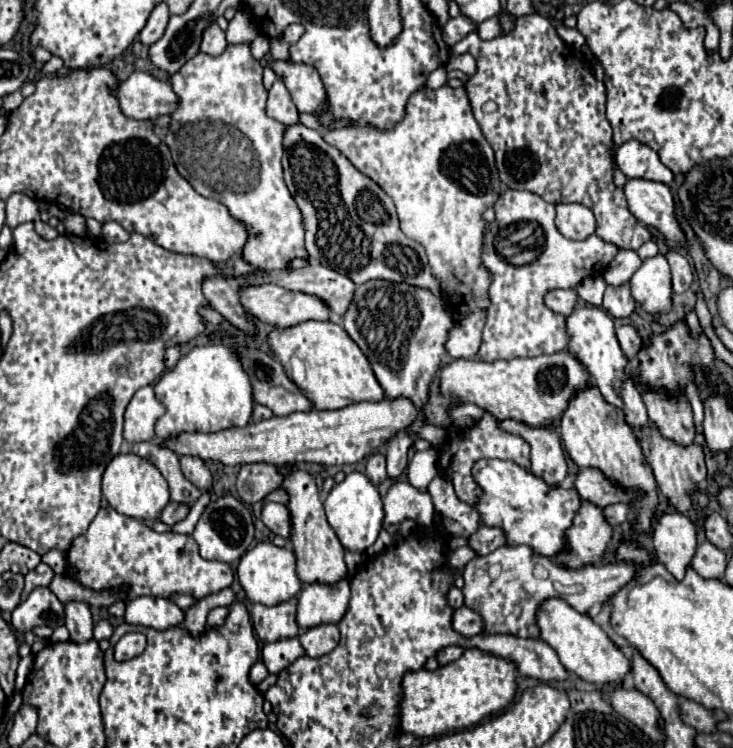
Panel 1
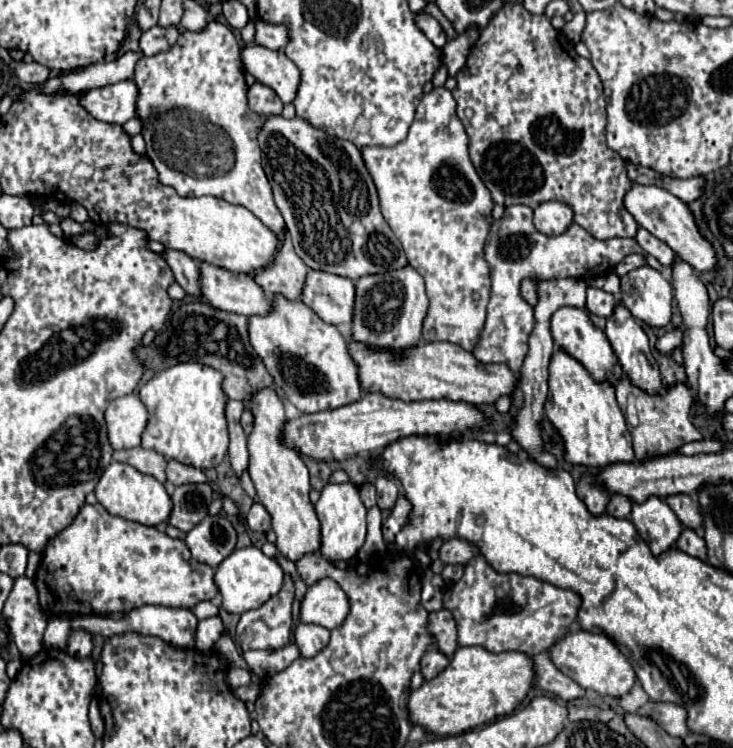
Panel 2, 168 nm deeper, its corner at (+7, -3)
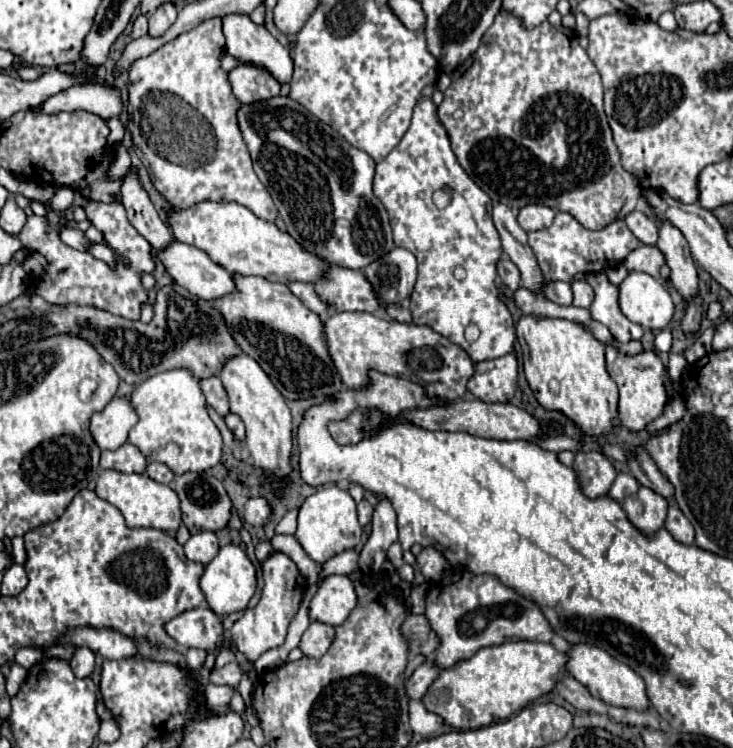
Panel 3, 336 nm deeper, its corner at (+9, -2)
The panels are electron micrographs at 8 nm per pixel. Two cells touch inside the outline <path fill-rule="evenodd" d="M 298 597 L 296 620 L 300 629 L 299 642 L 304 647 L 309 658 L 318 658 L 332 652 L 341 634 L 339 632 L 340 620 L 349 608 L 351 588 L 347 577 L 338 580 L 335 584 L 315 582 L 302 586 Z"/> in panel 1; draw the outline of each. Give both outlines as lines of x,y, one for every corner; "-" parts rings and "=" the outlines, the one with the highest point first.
347,577
335,584
315,582
302,586
296,620
300,631
321,624
339,624
349,608
351,588
=
321,624
300,631
299,642
304,647
307,657
318,658
332,652
340,642
340,637
337,624

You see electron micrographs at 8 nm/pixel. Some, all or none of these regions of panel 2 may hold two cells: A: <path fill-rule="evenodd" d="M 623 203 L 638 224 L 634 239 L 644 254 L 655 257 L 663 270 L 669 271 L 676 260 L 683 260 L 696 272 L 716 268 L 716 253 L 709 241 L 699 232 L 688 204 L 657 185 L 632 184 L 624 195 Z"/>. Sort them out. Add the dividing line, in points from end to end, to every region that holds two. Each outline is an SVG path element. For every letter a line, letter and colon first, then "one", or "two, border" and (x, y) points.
A: two, border (638, 226), (645, 228), (662, 240), (674, 252), (677, 258)

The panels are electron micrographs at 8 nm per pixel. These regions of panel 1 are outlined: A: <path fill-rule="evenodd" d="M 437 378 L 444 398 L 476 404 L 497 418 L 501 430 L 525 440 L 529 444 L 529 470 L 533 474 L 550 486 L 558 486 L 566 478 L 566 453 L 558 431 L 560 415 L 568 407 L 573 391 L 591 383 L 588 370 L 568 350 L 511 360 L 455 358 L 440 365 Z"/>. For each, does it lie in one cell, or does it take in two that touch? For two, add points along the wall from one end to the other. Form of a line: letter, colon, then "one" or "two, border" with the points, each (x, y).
A: two, border (497, 420), (511, 417), (523, 420), (528, 424), (540, 424), (543, 422), (557, 424)

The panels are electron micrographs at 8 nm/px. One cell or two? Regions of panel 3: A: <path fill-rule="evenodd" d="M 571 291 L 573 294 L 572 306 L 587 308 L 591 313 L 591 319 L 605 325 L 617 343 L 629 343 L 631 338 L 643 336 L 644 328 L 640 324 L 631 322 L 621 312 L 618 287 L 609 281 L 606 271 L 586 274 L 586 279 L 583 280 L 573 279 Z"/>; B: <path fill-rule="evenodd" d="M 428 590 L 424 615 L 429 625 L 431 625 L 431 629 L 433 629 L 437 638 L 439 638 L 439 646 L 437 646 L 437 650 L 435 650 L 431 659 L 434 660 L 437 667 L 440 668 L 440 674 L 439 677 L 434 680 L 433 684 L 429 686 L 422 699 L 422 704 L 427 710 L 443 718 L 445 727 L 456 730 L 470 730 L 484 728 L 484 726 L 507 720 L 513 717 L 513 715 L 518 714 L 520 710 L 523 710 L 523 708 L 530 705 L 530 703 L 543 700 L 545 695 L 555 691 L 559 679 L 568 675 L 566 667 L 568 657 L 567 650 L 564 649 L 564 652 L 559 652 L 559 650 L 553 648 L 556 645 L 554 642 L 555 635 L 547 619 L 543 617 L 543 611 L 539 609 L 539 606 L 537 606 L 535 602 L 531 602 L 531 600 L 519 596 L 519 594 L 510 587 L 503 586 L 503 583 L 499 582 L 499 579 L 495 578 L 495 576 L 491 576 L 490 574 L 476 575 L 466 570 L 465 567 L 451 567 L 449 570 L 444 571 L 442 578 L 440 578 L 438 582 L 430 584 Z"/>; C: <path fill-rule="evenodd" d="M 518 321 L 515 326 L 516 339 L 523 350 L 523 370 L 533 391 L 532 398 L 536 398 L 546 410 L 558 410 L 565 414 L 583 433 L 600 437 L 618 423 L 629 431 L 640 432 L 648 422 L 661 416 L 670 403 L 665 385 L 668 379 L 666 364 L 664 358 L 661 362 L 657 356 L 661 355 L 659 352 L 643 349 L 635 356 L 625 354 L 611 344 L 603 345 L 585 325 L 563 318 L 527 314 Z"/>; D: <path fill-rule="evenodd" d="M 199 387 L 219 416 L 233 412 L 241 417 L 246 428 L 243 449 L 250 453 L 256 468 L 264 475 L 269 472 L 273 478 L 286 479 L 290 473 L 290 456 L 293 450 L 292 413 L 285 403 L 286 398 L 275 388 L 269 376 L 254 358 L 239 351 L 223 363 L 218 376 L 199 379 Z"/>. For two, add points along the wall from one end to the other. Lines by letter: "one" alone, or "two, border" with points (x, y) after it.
A: two, border (586, 279), (585, 281), (593, 290), (592, 300), (588, 309)
B: two, border (553, 642), (528, 639), (504, 641), (481, 647), (470, 657), (440, 670)
C: two, border (606, 345), (603, 351), (605, 367), (606, 372), (617, 389), (616, 412), (620, 422)
D: two, border (218, 376), (226, 392), (230, 410)

